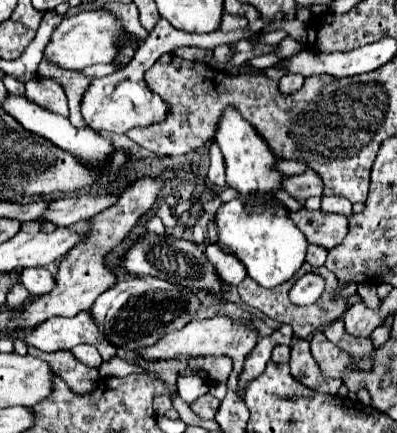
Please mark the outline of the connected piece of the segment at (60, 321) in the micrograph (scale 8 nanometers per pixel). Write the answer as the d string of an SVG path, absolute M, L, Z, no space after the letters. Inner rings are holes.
M80 312L74 318L54 316L38 328L34 328L30 334L26 334L26 344L36 346L44 352L56 352L56 350L72 350L78 344L92 344L98 348L104 360L110 360L116 354L116 348L102 336L98 326L94 326L94 320L90 312Z

